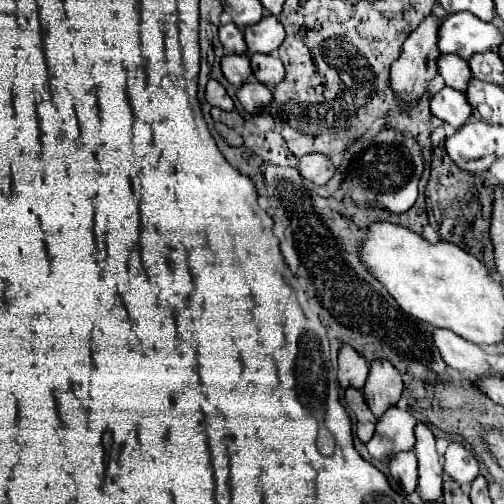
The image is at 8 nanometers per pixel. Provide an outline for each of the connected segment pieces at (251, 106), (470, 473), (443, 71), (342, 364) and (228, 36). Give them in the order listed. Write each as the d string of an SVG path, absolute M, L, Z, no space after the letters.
M251 77L237 89L237 99L249 115L257 115L263 111L265 105L271 103L271 89Z
M451 441L445 453L443 469L459 485L467 487L479 475L479 461L459 441Z
M439 55L437 71L443 77L447 87L453 87L457 91L467 89L467 83L471 79L471 71L469 71L467 61L459 59L459 55Z
M343 345L339 349L339 373L337 373L341 387L343 389L347 389L347 387L361 389L365 385L367 373L369 373L367 361L351 345Z
M233 23L219 27L219 41L229 53L247 53L247 45L243 41L241 29L237 29Z

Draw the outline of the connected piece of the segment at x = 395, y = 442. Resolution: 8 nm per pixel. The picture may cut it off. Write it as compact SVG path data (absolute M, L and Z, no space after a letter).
M397 405L389 407L387 415L383 415L383 419L377 421L377 431L375 431L373 439L367 443L369 453L379 461L389 463L389 459L395 453L413 449L415 423L417 423L417 419L409 411L399 409Z

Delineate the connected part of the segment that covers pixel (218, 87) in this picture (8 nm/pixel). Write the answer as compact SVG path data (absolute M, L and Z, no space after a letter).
M209 81L207 83L207 101L213 105L213 107L219 107L223 111L231 111L235 105L233 105L233 99L227 95L225 87L219 83L219 81Z

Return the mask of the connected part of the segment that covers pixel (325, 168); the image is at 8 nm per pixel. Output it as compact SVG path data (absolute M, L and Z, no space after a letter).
M309 153L305 157L301 157L299 163L299 171L305 179L313 181L315 185L327 185L329 179L335 175L335 165L331 163L331 159L323 153Z

